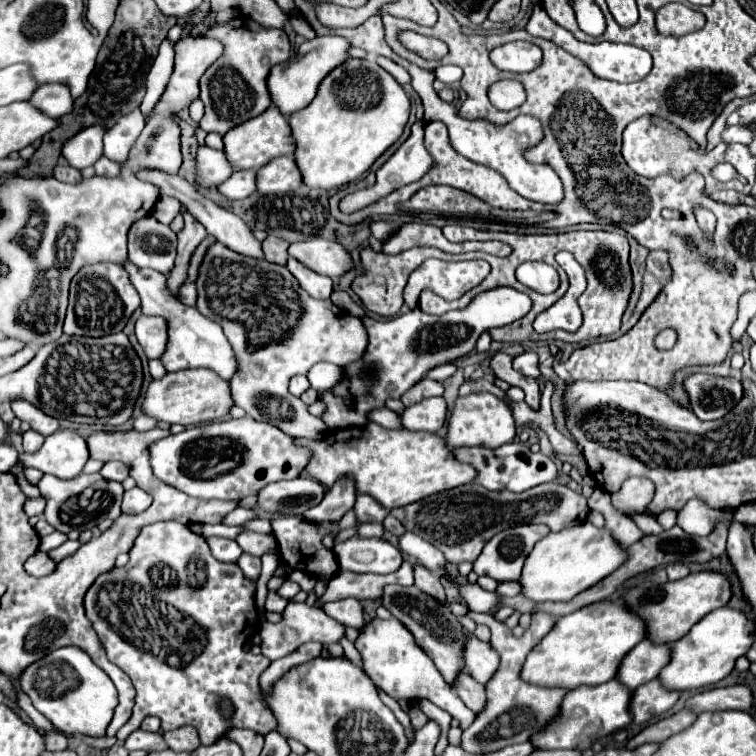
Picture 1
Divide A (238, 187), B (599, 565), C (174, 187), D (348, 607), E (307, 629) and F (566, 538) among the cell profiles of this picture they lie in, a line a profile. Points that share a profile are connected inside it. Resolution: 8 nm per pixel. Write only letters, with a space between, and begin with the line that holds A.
A
B F
C
D
E

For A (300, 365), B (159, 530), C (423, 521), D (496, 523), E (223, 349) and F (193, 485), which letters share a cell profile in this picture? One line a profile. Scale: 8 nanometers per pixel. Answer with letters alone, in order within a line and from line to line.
A
B
C D
E
F

